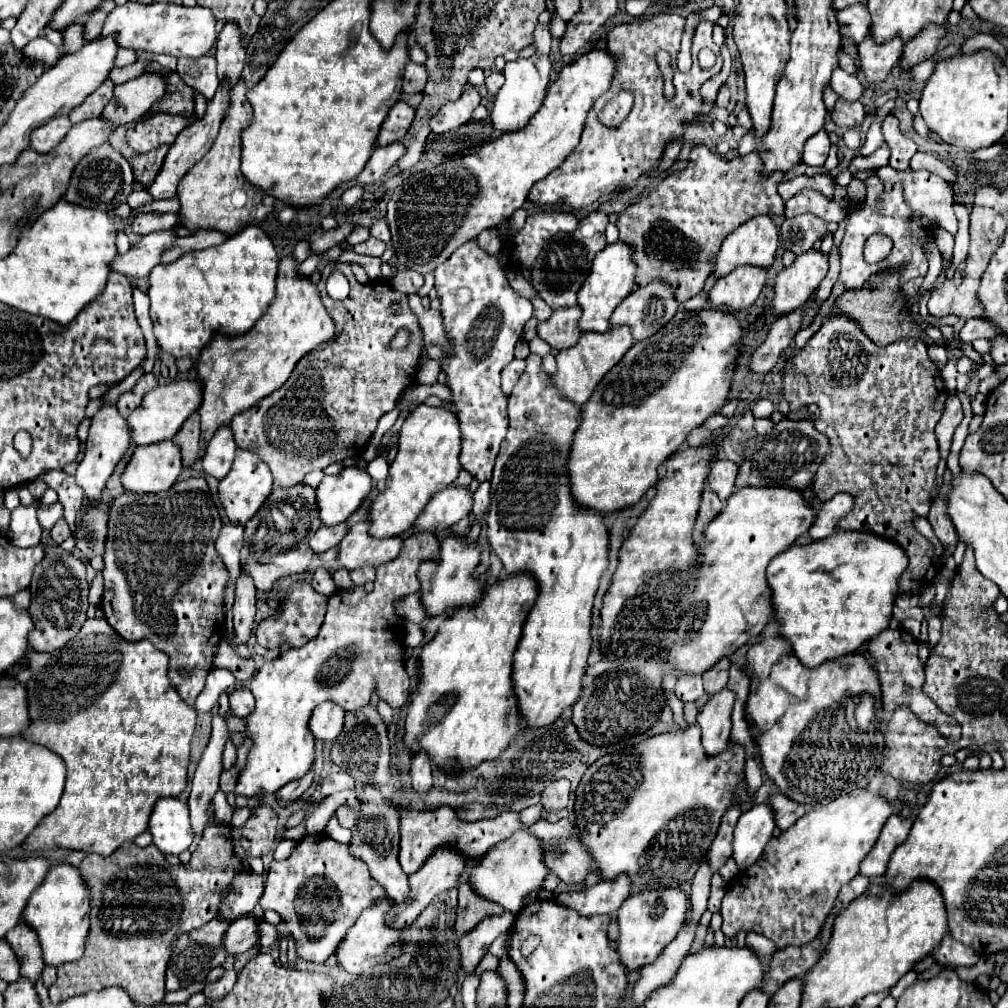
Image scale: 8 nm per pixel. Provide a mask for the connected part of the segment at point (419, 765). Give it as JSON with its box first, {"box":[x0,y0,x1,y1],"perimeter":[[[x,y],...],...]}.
{"box":[411,753,433,797],"perimeter":[[[417,753],[411,757],[411,787],[415,793],[419,793],[421,797],[431,789],[433,785],[433,769],[429,763],[429,757],[425,753]]]}

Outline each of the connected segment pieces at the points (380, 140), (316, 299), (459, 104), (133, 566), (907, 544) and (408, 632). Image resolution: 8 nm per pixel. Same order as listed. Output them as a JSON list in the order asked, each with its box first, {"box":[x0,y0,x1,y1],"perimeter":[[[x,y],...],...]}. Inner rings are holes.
[{"box":[377,101,415,147],"perimeter":[[[397,101],[385,121],[381,123],[381,131],[377,135],[377,147],[385,147],[393,141],[401,141],[413,121],[415,109],[409,107],[405,101]]]},{"box":[197,255,335,445],"perimeter":[[[291,255],[285,257],[279,263],[277,295],[269,305],[269,311],[245,335],[215,335],[197,359],[197,377],[205,387],[199,409],[203,443],[207,445],[215,431],[229,425],[235,415],[247,411],[257,401],[279,389],[289,379],[299,359],[321,343],[331,341],[333,333],[335,323],[321,303],[317,285],[309,279],[299,279],[295,275],[295,261]]]},{"box":[429,89,481,134],"perimeter":[[[477,89],[463,91],[457,101],[445,103],[439,109],[439,113],[429,121],[431,131],[436,134],[443,134],[445,131],[451,131],[465,125],[471,119],[471,113],[479,105],[479,101],[481,101],[481,97],[479,97]]]},{"box":[101,479,229,705],"perimeter":[[[193,479],[177,481],[163,493],[123,493],[111,503],[109,535],[105,543],[105,591],[101,609],[107,623],[125,639],[149,639],[157,649],[169,655],[169,681],[179,697],[193,705],[205,687],[215,651],[225,637],[223,591],[229,573],[215,551],[215,539],[221,529],[219,513],[213,505],[207,485],[193,485]],[[179,667],[189,669],[189,677],[179,675]]]},{"box":[783,317,947,591],"perimeter":[[[831,317],[825,319],[823,327],[799,353],[795,351],[787,355],[783,393],[793,415],[803,407],[809,407],[807,419],[813,421],[819,433],[829,437],[831,453],[825,455],[809,489],[819,501],[827,501],[837,493],[849,493],[853,497],[851,513],[843,517],[837,527],[843,531],[877,533],[903,547],[909,567],[899,579],[901,591],[921,591],[927,577],[931,577],[933,583],[935,551],[913,527],[913,519],[927,517],[931,507],[929,493],[935,489],[935,469],[939,461],[935,425],[941,419],[947,393],[937,367],[927,357],[927,345],[921,339],[901,339],[887,347],[877,347],[851,319]]]},{"box":[405,623,423,649],"perimeter":[[[407,623],[407,625],[405,625],[405,645],[415,649],[415,647],[421,645],[421,641],[423,641],[423,631],[419,629],[419,625]]]}]

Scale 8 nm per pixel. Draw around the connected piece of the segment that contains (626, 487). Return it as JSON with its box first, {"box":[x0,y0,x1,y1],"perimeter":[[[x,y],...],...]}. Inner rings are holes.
{"box":[567,311,743,515],"perimeter":[[[679,311],[663,329],[659,329],[653,337],[635,343],[625,357],[621,359],[621,363],[617,363],[617,367],[613,367],[613,371],[609,371],[609,375],[605,375],[605,379],[601,379],[601,383],[595,387],[593,397],[587,399],[587,403],[581,407],[581,423],[573,435],[573,447],[569,451],[569,463],[567,463],[567,471],[569,471],[569,485],[571,485],[571,493],[573,493],[573,501],[577,501],[579,507],[589,509],[589,511],[597,511],[601,515],[609,515],[613,511],[621,511],[623,507],[633,507],[655,483],[657,483],[657,467],[661,463],[665,463],[685,441],[685,437],[689,435],[691,429],[699,427],[705,419],[709,419],[725,401],[729,395],[729,383],[733,377],[733,369],[735,369],[735,359],[737,359],[737,349],[741,347],[741,337],[743,331],[737,323],[737,319],[729,313],[721,313],[721,311]]]}

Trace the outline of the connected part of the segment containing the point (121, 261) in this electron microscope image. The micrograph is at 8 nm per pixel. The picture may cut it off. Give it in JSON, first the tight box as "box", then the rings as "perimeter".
{"box":[113,231,177,277],"perimeter":[[[157,231],[141,237],[127,253],[119,253],[113,261],[113,271],[127,277],[147,277],[151,269],[159,263],[159,257],[167,245],[177,241],[177,235],[171,231]]]}

